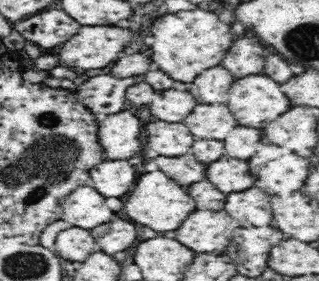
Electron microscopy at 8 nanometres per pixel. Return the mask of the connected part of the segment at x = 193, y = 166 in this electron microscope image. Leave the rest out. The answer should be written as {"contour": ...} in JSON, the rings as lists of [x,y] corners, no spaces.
{"contour":[[[183,155],[177,159],[165,159],[165,157],[155,157],[143,165],[143,171],[163,171],[167,177],[177,181],[179,185],[191,185],[197,181],[205,179],[205,167],[193,157],[193,155]]]}

